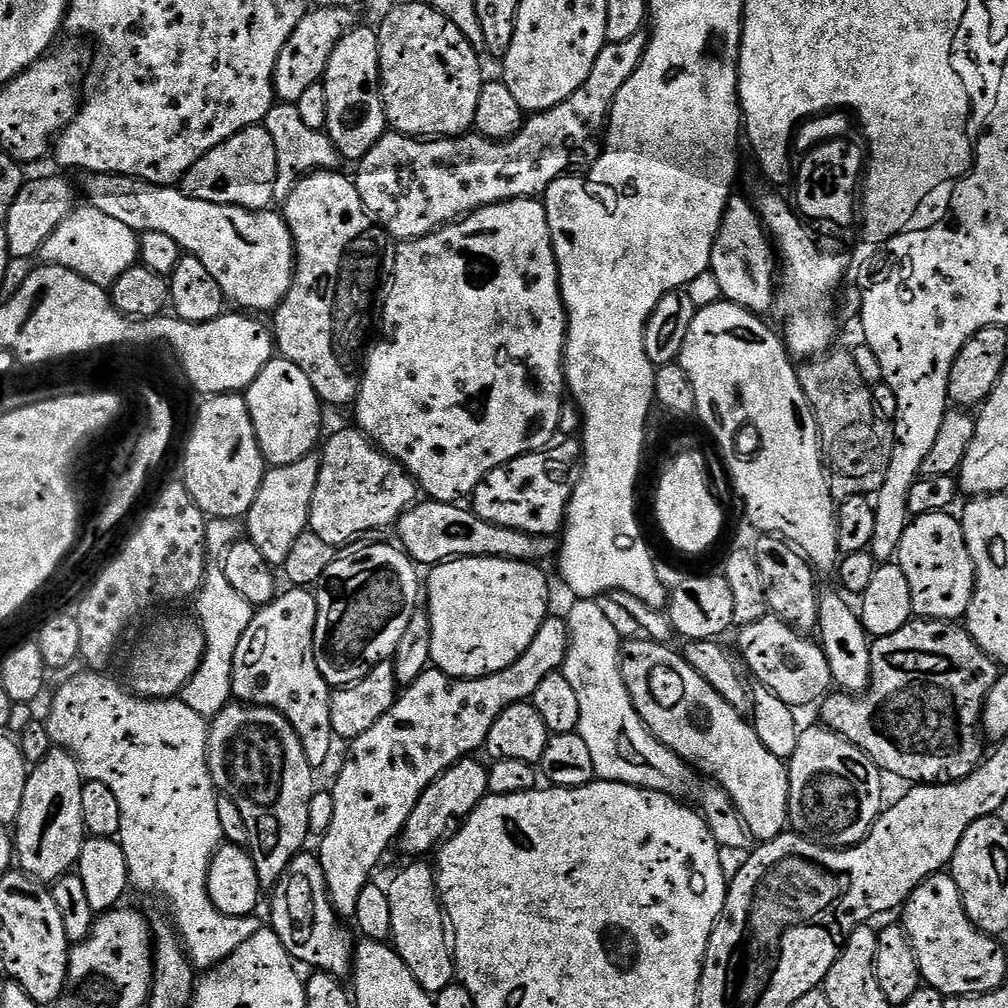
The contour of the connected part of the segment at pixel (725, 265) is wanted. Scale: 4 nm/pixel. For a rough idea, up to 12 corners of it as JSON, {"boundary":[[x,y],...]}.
{"boundary":[[728,199],[708,267],[727,303],[777,303],[774,245],[753,201]]}

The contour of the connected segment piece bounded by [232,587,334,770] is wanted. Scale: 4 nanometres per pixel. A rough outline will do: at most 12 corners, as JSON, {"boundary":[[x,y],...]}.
{"boundary":[[315,591],[253,615],[232,695],[294,726],[314,770],[332,756],[333,689],[314,662]]}

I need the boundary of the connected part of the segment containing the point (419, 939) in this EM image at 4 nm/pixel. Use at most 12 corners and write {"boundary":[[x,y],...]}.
{"boundary":[[408,863],[386,888],[390,943],[424,992],[456,980],[436,873]]}

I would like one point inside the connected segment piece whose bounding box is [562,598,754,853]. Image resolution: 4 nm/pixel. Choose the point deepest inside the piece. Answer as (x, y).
(625, 751)

